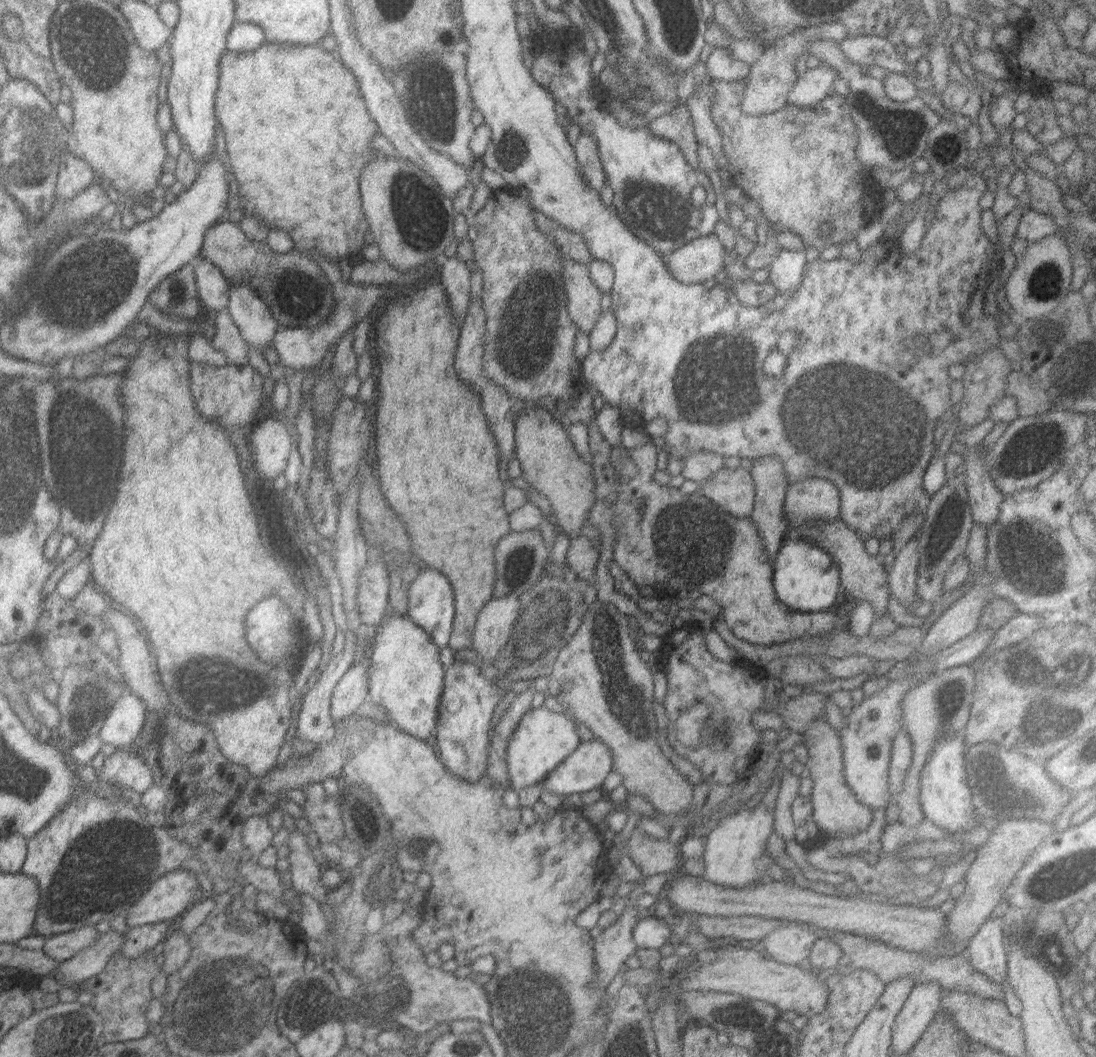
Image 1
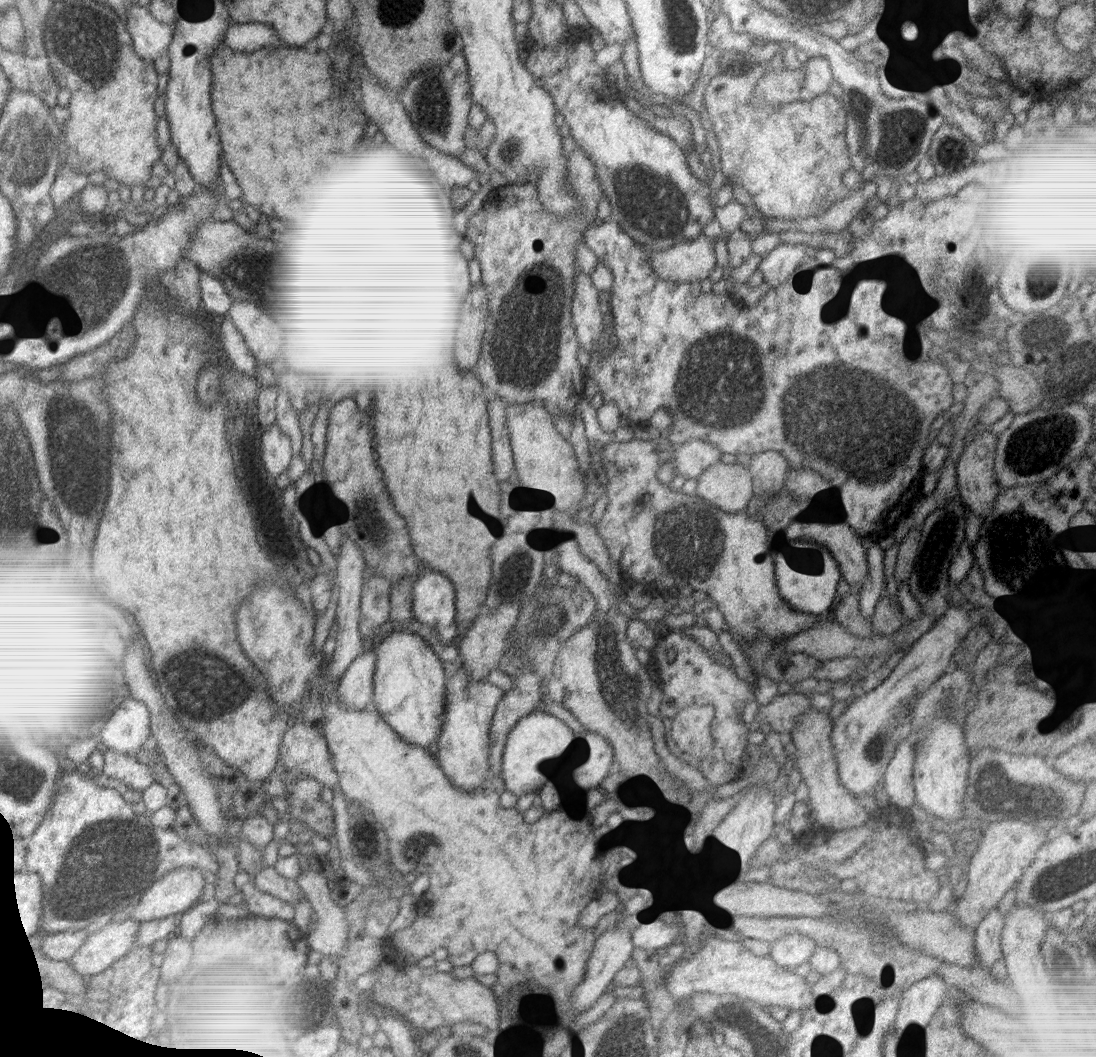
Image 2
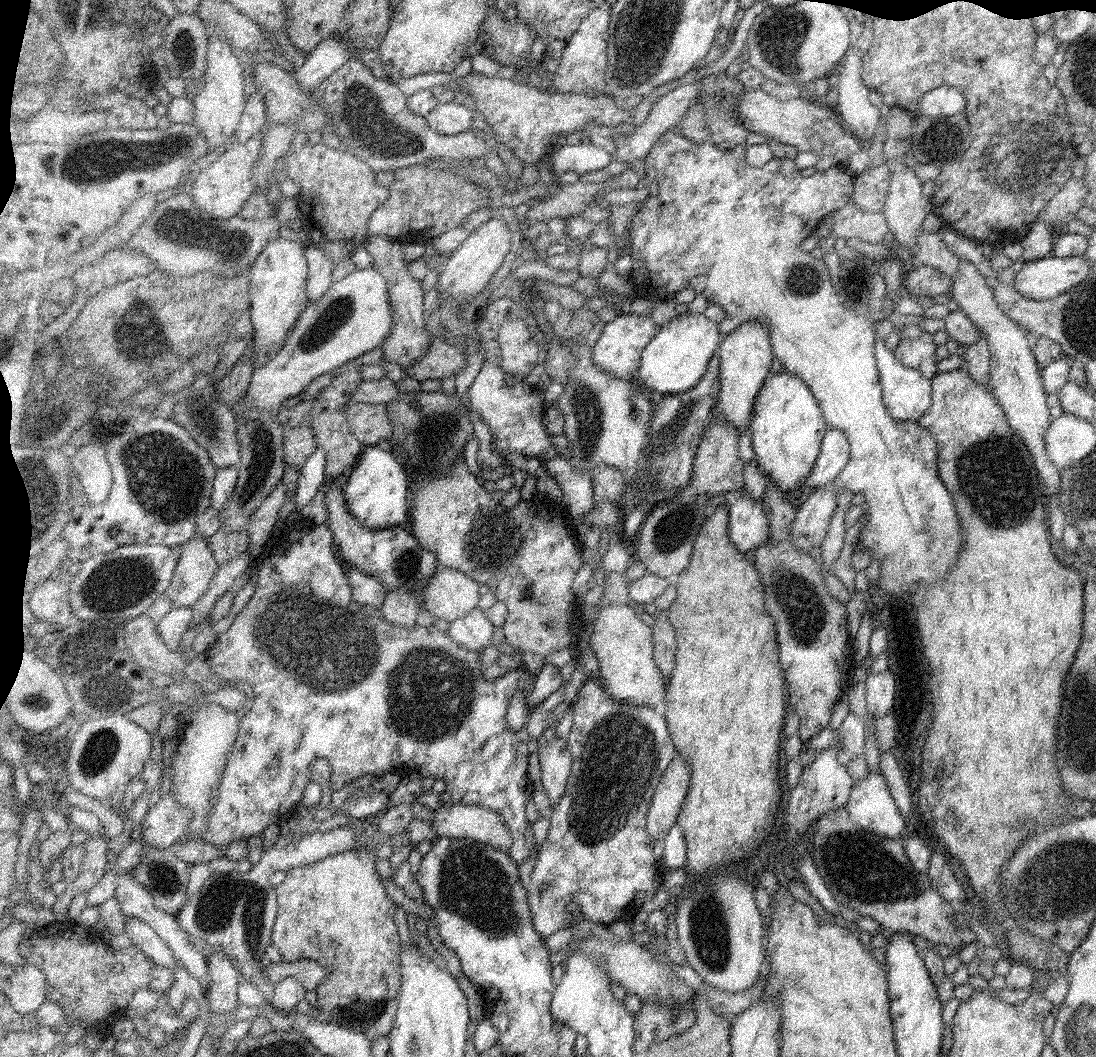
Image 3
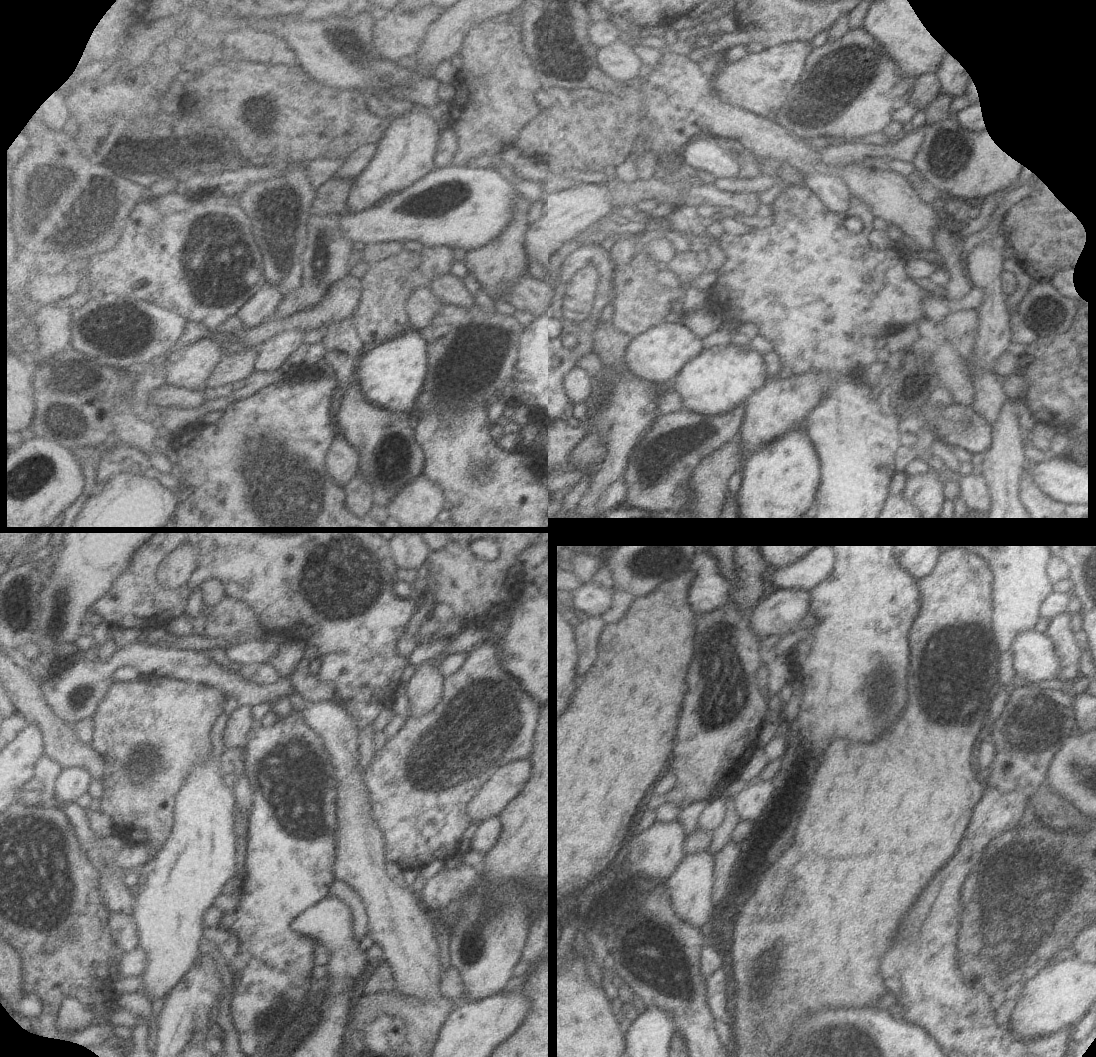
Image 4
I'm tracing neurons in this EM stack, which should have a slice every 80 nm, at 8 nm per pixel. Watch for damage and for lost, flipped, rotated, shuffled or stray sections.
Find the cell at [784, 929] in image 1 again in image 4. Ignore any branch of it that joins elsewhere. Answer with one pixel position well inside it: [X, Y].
[622, 61]

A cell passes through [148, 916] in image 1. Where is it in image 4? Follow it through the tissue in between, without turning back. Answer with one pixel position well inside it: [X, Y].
[1071, 481]

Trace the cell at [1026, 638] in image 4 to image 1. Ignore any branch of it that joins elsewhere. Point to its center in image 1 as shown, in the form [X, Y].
[123, 727]

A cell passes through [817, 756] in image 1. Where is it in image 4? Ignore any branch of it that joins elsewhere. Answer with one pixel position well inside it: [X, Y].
[495, 265]

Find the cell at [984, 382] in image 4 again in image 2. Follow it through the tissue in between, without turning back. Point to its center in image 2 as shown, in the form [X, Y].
[269, 881]

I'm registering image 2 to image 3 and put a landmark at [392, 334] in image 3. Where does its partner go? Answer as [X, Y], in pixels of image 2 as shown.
[817, 731]

